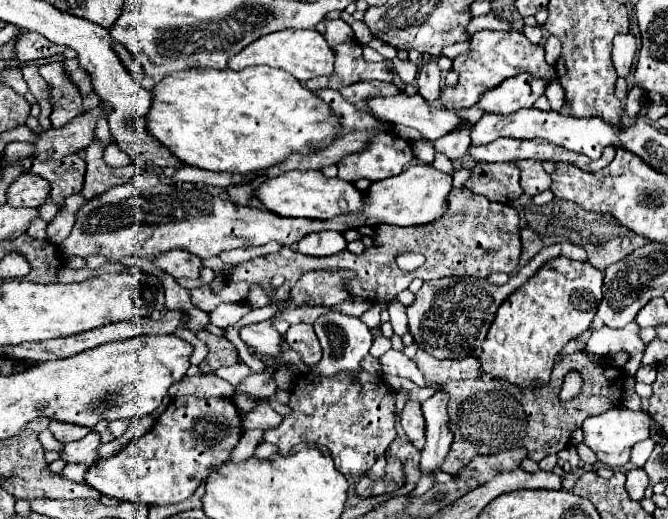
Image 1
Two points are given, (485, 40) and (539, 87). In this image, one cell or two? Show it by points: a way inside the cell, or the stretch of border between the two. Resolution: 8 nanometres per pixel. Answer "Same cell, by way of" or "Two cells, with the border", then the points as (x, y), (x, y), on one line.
Two cells, with the border (478, 104), (484, 93), (487, 93), (490, 89), (495, 89), (510, 77), (515, 77), (522, 73), (531, 74), (532, 77), (537, 79), (550, 81)

